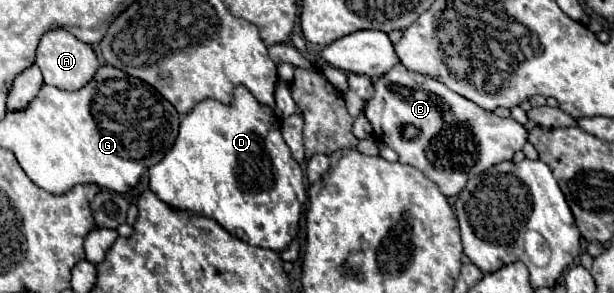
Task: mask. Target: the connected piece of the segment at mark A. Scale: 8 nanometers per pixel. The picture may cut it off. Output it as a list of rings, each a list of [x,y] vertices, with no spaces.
[[[58,28],[42,36],[36,52],[36,66],[42,70],[46,84],[56,86],[60,90],[80,90],[94,78],[100,62],[90,44],[80,42],[74,34]]]

